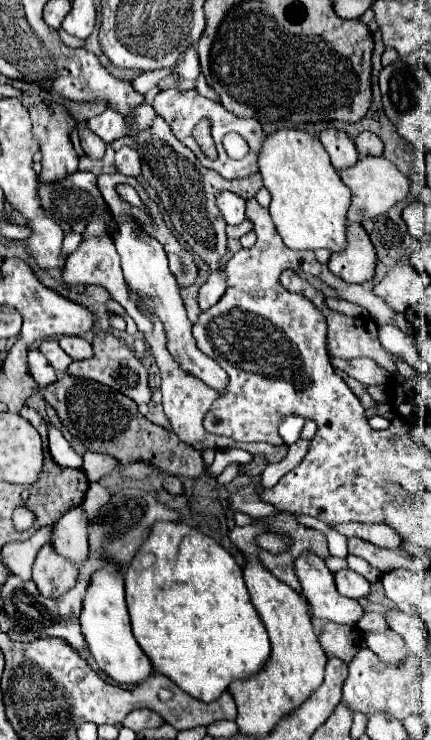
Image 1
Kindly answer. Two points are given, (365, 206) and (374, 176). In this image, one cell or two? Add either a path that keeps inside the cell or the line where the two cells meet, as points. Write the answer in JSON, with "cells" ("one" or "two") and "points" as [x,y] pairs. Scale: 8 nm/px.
{"cells":"one","points":[[372,191]]}

